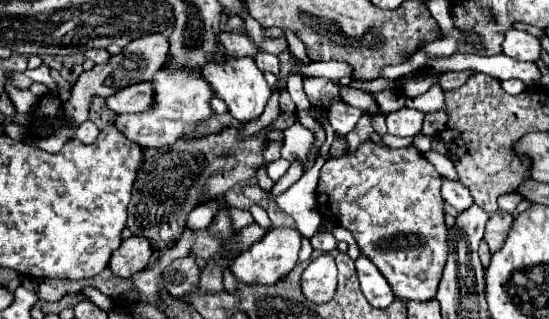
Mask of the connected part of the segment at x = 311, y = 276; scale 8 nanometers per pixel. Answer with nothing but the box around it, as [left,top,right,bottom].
[302,255,336,303]

